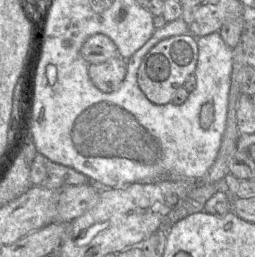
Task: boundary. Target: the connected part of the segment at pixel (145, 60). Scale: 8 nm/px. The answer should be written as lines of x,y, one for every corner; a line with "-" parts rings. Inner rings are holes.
191,33
165,38
155,44
142,58
137,73
140,89
156,105
172,102
177,89
194,74
198,59
197,37

